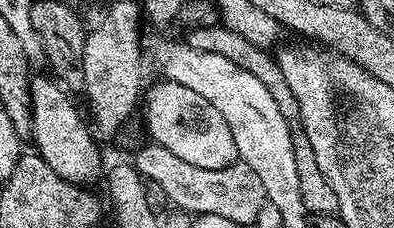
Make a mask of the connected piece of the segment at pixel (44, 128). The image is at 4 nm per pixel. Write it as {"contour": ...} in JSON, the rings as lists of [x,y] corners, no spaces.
{"contour":[[[34,77],[32,81],[29,83],[29,109],[31,111],[31,139],[33,138],[33,142],[35,145],[36,153],[40,154],[42,160],[47,164],[51,164],[51,168],[55,168],[55,172],[59,172],[59,176],[63,176],[63,180],[67,180],[68,182],[74,184],[89,184],[89,181],[92,180],[93,177],[96,176],[97,173],[102,173],[103,166],[101,168],[101,154],[97,149],[99,149],[98,143],[94,141],[94,136],[92,129],[87,125],[86,119],[83,117],[81,119],[81,114],[77,111],[77,106],[72,102],[70,95],[66,93],[63,89],[60,82],[54,80],[52,77],[49,78],[37,78]]]}

